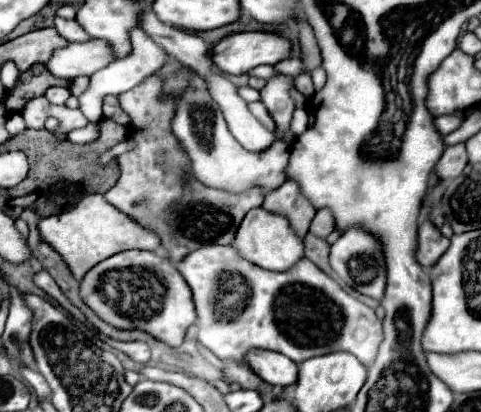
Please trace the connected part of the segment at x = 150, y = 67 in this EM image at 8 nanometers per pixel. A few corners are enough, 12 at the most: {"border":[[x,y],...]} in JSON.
{"border":[[140,28],[130,30],[126,58],[90,78],[78,98],[90,122],[102,98],[122,94],[158,72],[168,56]]}

